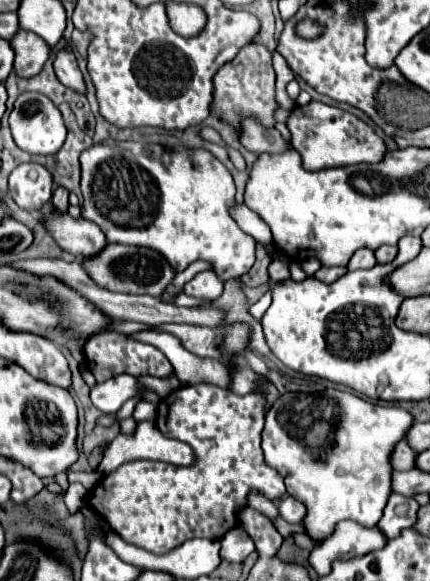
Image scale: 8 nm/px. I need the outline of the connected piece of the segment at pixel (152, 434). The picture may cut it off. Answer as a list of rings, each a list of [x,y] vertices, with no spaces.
[[[145,420],[139,422],[133,434],[117,434],[117,438],[109,444],[105,458],[99,464],[99,472],[111,472],[117,466],[121,466],[123,462],[131,462],[131,460],[163,460],[163,462],[171,462],[171,464],[181,464],[189,466],[195,460],[193,448],[185,442],[177,442],[177,440],[169,440],[165,438],[153,422]]]

